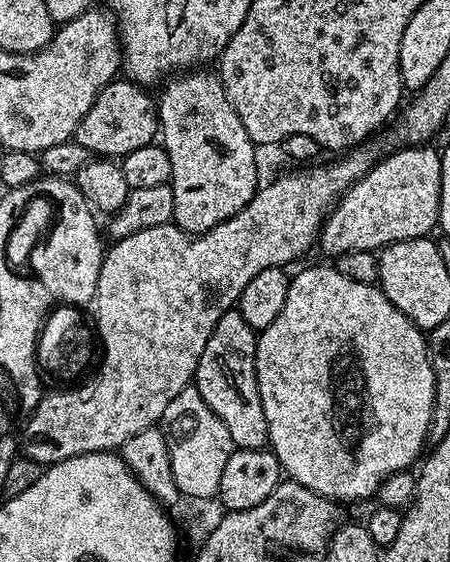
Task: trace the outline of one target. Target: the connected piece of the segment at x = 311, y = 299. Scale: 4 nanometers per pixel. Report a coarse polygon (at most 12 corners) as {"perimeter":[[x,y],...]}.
{"perimeter":[[334,265],[293,272],[254,368],[268,447],[345,505],[413,468],[424,332]]}

